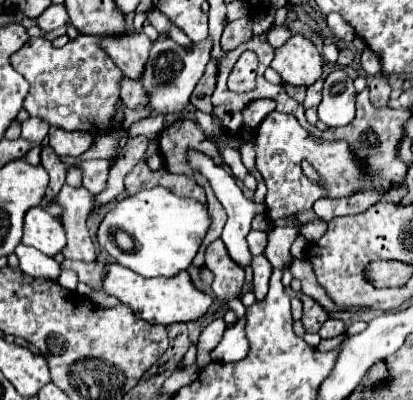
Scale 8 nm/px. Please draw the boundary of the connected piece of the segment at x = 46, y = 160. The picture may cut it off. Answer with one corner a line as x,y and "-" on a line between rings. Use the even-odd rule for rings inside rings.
43,147
41,149
41,165
47,169
49,173
49,187
47,187
47,201
59,193
59,189
63,187
65,183
65,173
67,173
67,167
65,163
55,155
55,151
51,151
51,147

